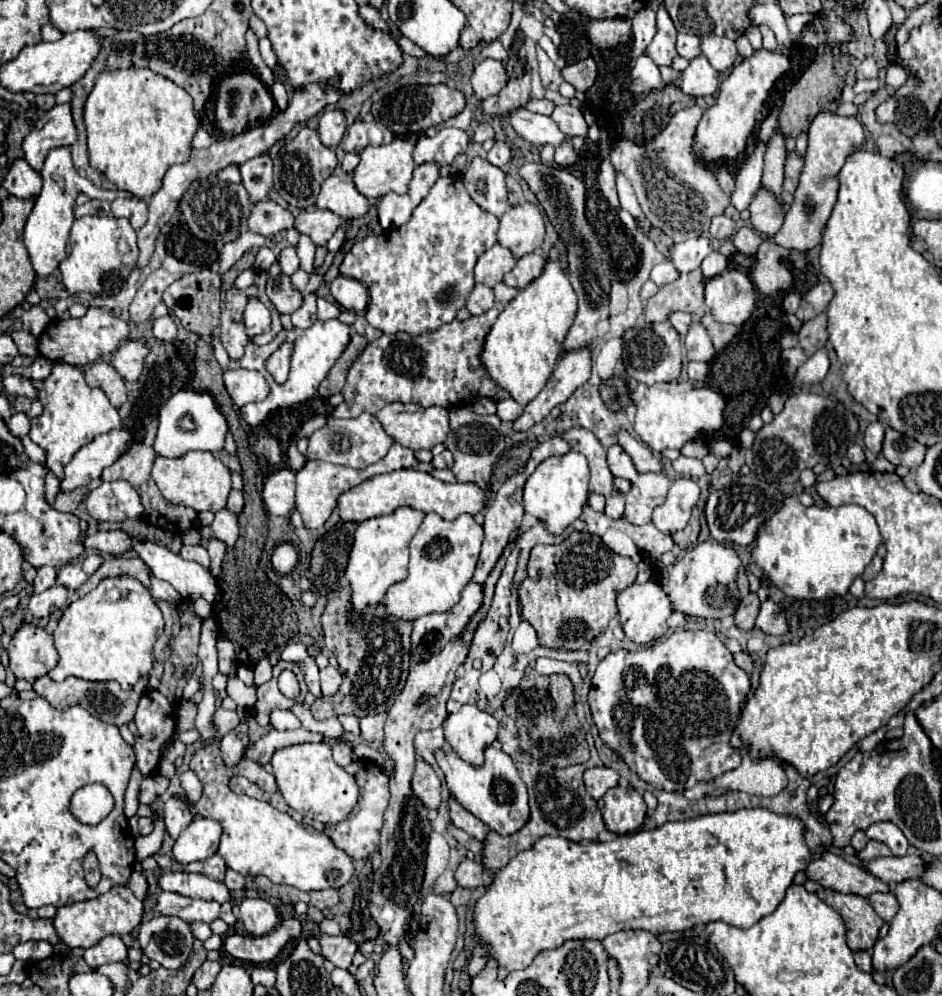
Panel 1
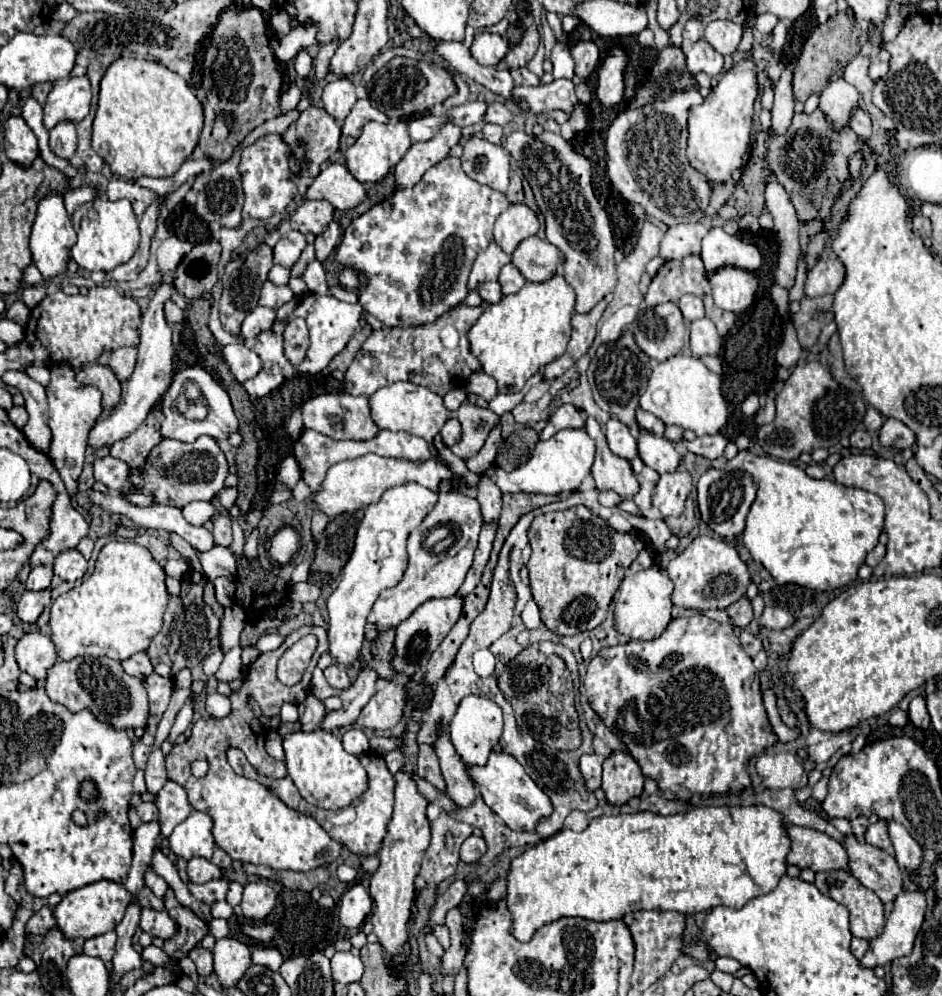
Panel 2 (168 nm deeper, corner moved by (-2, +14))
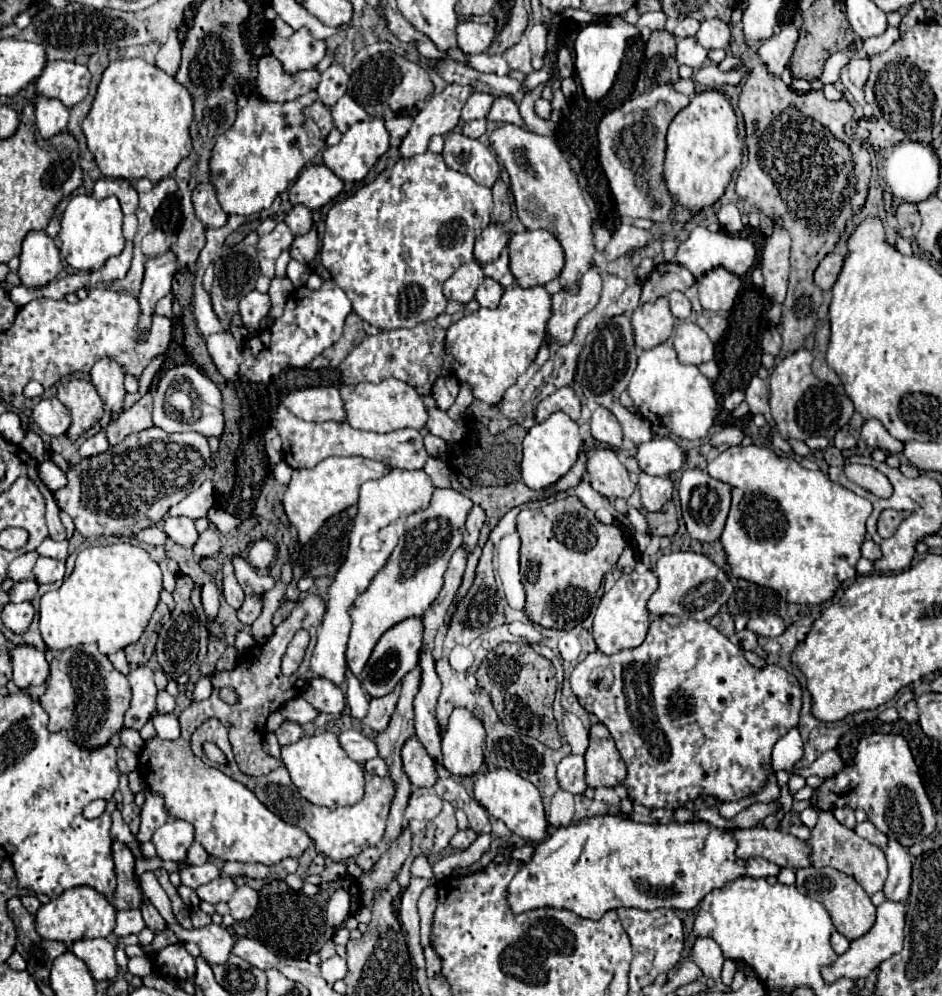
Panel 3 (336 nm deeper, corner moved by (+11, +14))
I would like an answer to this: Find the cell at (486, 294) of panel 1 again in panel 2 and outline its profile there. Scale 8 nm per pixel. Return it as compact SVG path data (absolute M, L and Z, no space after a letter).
M482 282L478 286L478 294L484 302L488 304L496 304L500 298L502 298L502 292L500 292L500 284L498 282Z

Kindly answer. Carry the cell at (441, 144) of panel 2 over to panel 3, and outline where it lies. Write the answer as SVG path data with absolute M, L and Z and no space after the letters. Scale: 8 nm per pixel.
M449 84L443 92L433 94L427 106L415 116L411 130L401 142L401 156L413 156L427 150L433 134L447 134L459 124L461 108L471 96L471 86Z

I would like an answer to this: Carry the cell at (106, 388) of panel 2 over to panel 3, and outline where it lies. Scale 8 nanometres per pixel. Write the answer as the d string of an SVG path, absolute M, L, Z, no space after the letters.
M71 378L69 382L59 386L57 398L69 408L71 412L71 426L65 432L69 440L77 440L89 428L93 428L103 416L103 404L97 396L97 390L87 380Z

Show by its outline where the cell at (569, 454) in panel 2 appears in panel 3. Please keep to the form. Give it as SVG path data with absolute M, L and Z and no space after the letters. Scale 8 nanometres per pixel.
M553 412L543 422L537 422L523 440L523 462L521 462L523 482L533 490L541 490L555 484L575 464L581 446L583 440L579 436L577 422L571 420L565 412Z

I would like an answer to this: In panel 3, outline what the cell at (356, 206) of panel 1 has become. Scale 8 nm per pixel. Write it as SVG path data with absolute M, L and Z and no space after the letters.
M309 164L299 174L289 190L291 204L303 204L307 208L321 208L335 200L343 190L343 182L327 168Z

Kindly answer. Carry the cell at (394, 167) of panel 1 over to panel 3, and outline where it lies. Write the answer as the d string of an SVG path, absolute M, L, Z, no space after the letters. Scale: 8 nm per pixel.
M381 118L357 122L353 124L341 138L339 144L327 146L323 152L323 162L327 168L331 168L344 182L361 182L371 170L371 166L389 150L389 134L385 132L385 124Z

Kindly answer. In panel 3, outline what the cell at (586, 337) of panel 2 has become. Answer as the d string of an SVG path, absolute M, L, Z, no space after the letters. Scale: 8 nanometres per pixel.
M593 264L579 280L577 292L567 292L565 288L553 294L553 316L549 318L547 332L549 342L567 344L573 338L575 326L581 316L591 312L599 302L601 294L601 276L599 268Z

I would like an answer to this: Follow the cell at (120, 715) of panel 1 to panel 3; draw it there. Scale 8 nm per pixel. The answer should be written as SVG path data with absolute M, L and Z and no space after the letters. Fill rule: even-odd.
M81 644L51 654L51 674L47 680L47 692L39 698L41 706L49 714L49 730L67 730L71 742L81 748L101 748L113 734L123 728L123 716L131 702L131 688L127 678L113 668L109 658L97 650L97 644ZM79 700L79 722L75 720Z

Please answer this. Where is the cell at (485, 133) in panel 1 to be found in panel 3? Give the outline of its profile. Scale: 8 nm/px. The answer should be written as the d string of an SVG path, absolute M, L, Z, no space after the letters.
M497 98L493 108L489 110L489 120L493 122L509 122L509 124L517 124L517 126L523 126L523 118L519 114L519 106L511 100L511 98Z

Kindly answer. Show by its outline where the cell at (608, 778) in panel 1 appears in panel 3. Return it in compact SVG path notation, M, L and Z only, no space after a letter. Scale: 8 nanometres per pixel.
M565 756L557 764L557 780L561 790L567 790L571 794L583 794L587 784L585 784L585 760L583 756Z

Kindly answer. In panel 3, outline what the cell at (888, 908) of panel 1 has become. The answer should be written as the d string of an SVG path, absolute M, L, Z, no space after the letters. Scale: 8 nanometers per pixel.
M821 812L819 814L819 822L811 830L811 838L807 840L807 844L811 848L811 854L809 854L811 866L815 866L815 868L831 866L831 868L845 872L847 876L855 878L869 896L883 890L883 884L887 878L887 860L885 860L883 850L879 846L867 842L865 838L857 836L853 830L841 826L837 822L837 818L833 816L833 812Z

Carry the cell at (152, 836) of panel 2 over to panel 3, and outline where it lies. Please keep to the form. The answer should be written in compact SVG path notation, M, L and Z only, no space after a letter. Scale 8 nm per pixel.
M146 956L131 958L128 961L128 972L133 976L143 978L152 973L152 971L153 964Z

